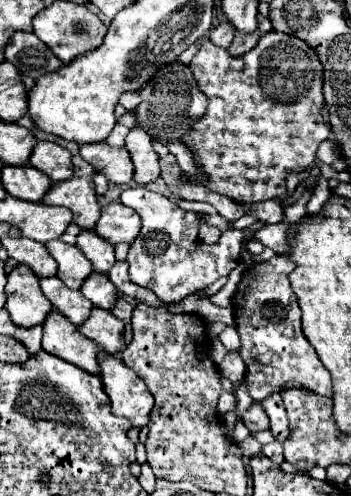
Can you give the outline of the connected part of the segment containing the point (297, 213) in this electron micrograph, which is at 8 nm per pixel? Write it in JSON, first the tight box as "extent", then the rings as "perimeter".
{"extent":[283,191,311,224],"perimeter":[[[306,191],[299,200],[284,209],[283,223],[292,224],[298,222],[306,215],[306,204],[311,197],[311,191]]]}

